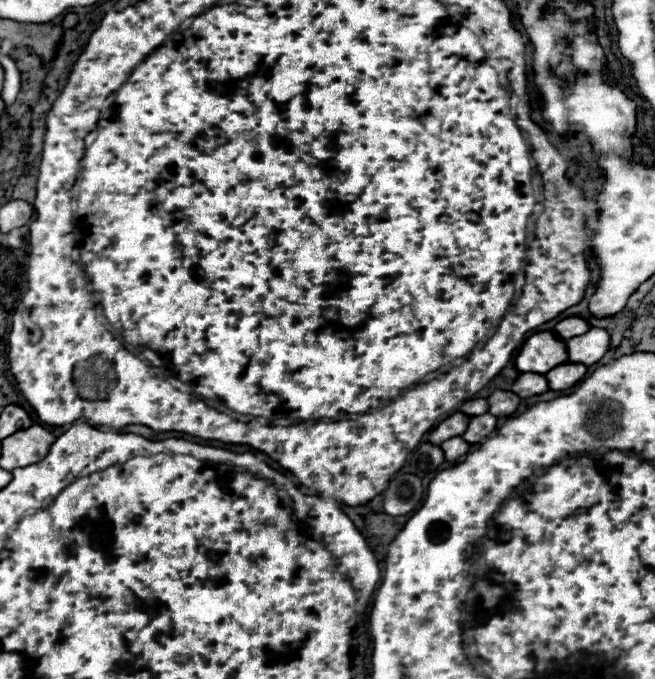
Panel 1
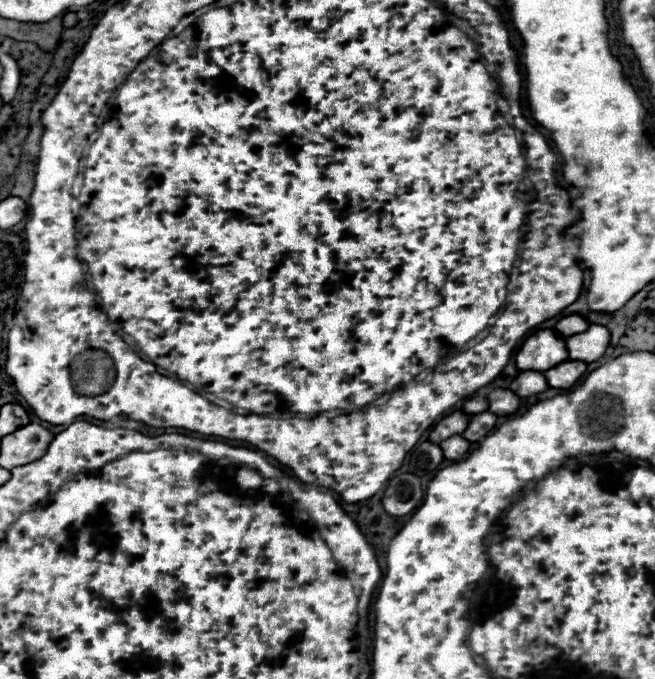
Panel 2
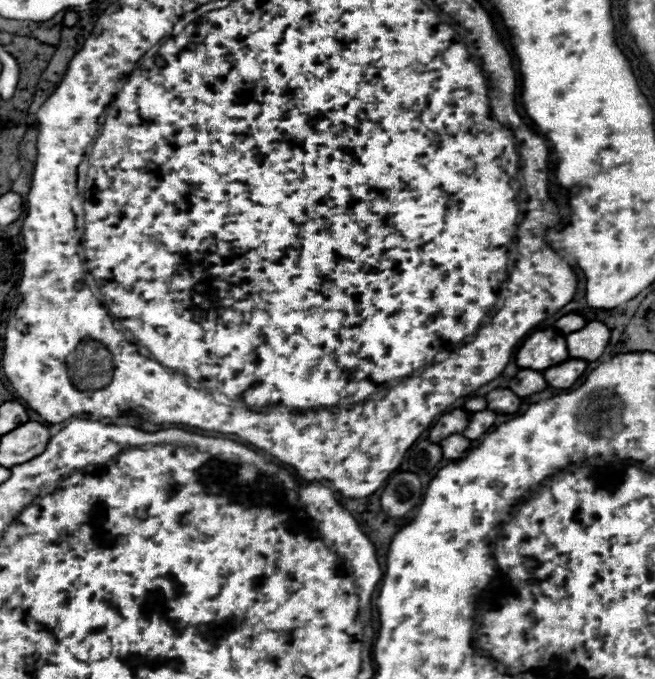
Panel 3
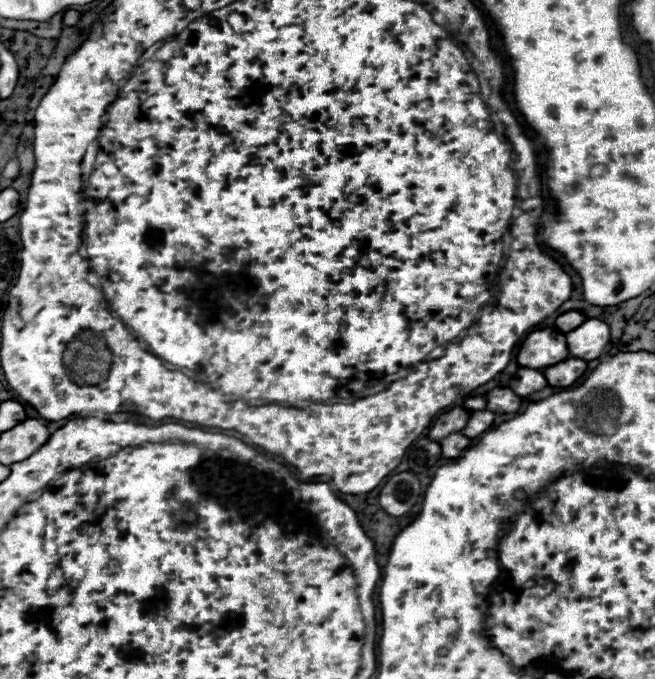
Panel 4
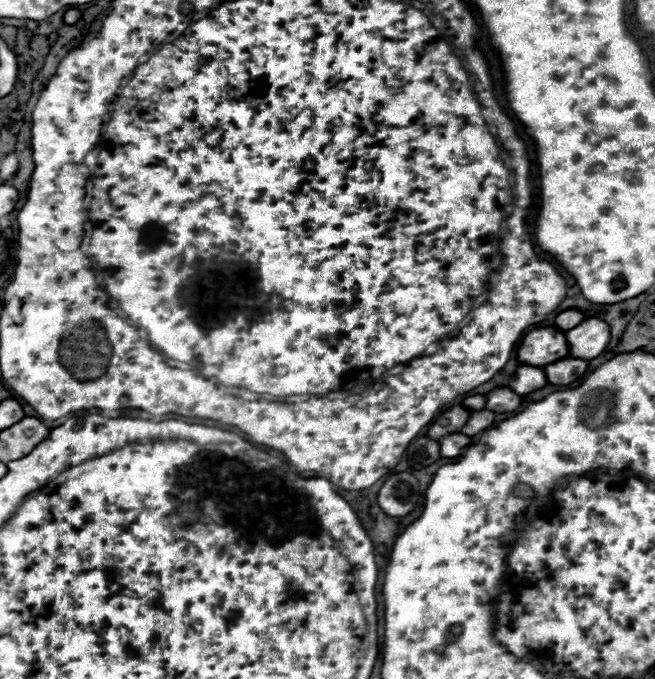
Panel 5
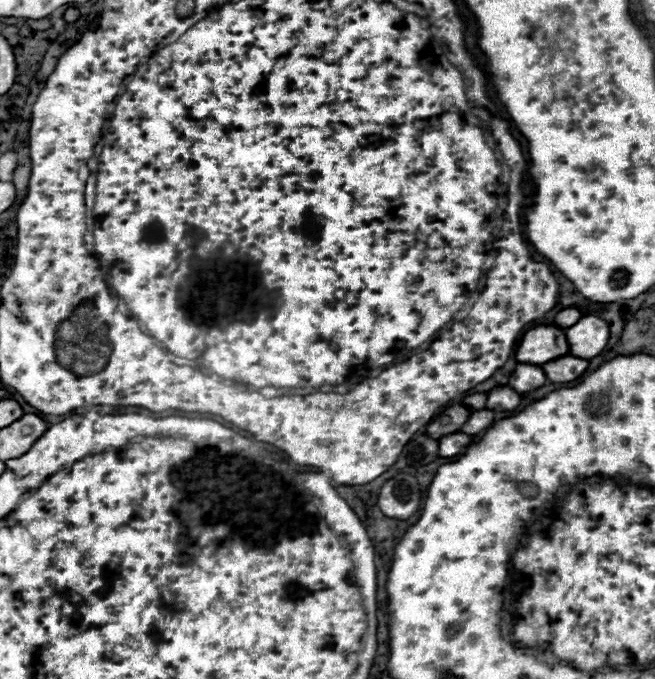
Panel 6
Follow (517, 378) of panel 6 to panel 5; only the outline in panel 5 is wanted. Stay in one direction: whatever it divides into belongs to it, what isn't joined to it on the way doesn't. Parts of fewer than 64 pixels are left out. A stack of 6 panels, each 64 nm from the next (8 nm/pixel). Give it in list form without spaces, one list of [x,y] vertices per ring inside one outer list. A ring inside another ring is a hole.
[[[520,364],[518,370],[516,370],[516,374],[510,378],[510,384],[508,384],[508,386],[510,386],[516,394],[524,396],[524,394],[528,394],[528,392],[534,392],[534,390],[544,388],[546,382],[548,382],[548,380],[546,380],[546,374],[544,374],[542,368]]]

